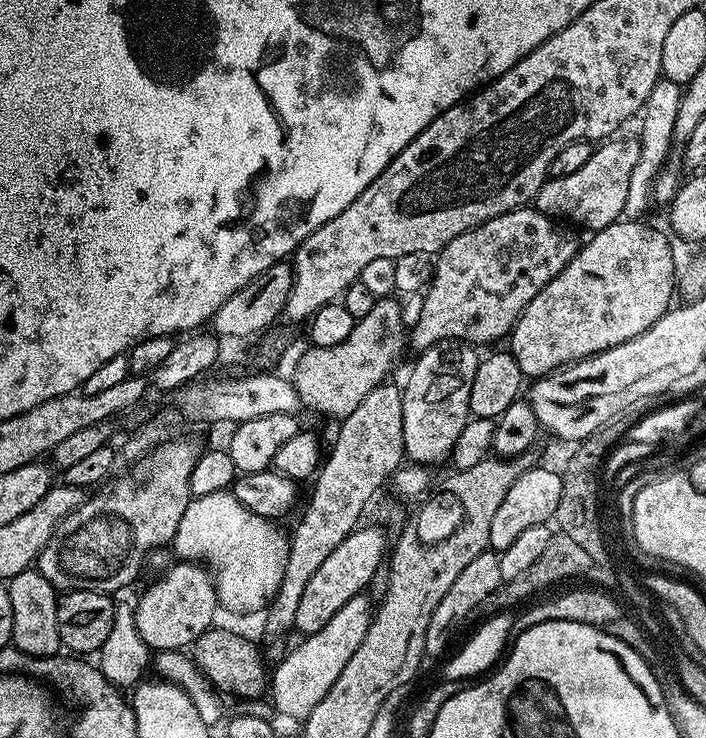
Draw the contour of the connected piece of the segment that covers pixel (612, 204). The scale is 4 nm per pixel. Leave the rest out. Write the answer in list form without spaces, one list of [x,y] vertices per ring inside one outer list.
[[[616,136],[601,143],[582,169],[574,174],[551,177],[532,201],[536,211],[549,218],[570,218],[584,222],[591,231],[600,231],[615,223],[624,213],[630,176],[638,162],[640,141],[637,137]]]

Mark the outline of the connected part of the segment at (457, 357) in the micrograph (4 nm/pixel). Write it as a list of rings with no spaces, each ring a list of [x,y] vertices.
[[[459,340],[437,342],[419,353],[416,365],[408,376],[408,385],[403,385],[404,401],[402,402],[402,434],[404,435],[404,451],[407,459],[421,464],[431,464],[449,455],[455,446],[459,434],[470,421],[468,403],[470,402],[470,382],[474,382],[474,370],[478,370],[481,357],[476,356],[477,349],[473,345]]]

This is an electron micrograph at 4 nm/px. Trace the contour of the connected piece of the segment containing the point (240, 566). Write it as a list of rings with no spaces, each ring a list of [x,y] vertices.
[[[230,490],[189,499],[178,522],[174,547],[181,561],[198,562],[205,556],[214,569],[219,603],[232,612],[256,612],[275,596],[284,574],[285,541],[274,540],[269,521],[242,506]]]

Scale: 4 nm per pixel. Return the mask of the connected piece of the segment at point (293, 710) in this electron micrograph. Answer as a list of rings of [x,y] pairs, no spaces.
[[[361,594],[350,598],[322,630],[307,633],[304,640],[280,665],[276,668],[276,673],[270,676],[270,696],[276,703],[276,708],[284,716],[300,716],[306,718],[318,702],[338,682],[338,674],[342,674],[346,662],[354,658],[354,650],[362,646],[362,638],[366,638],[366,630],[372,625],[374,615],[373,601],[367,600],[367,595]]]

